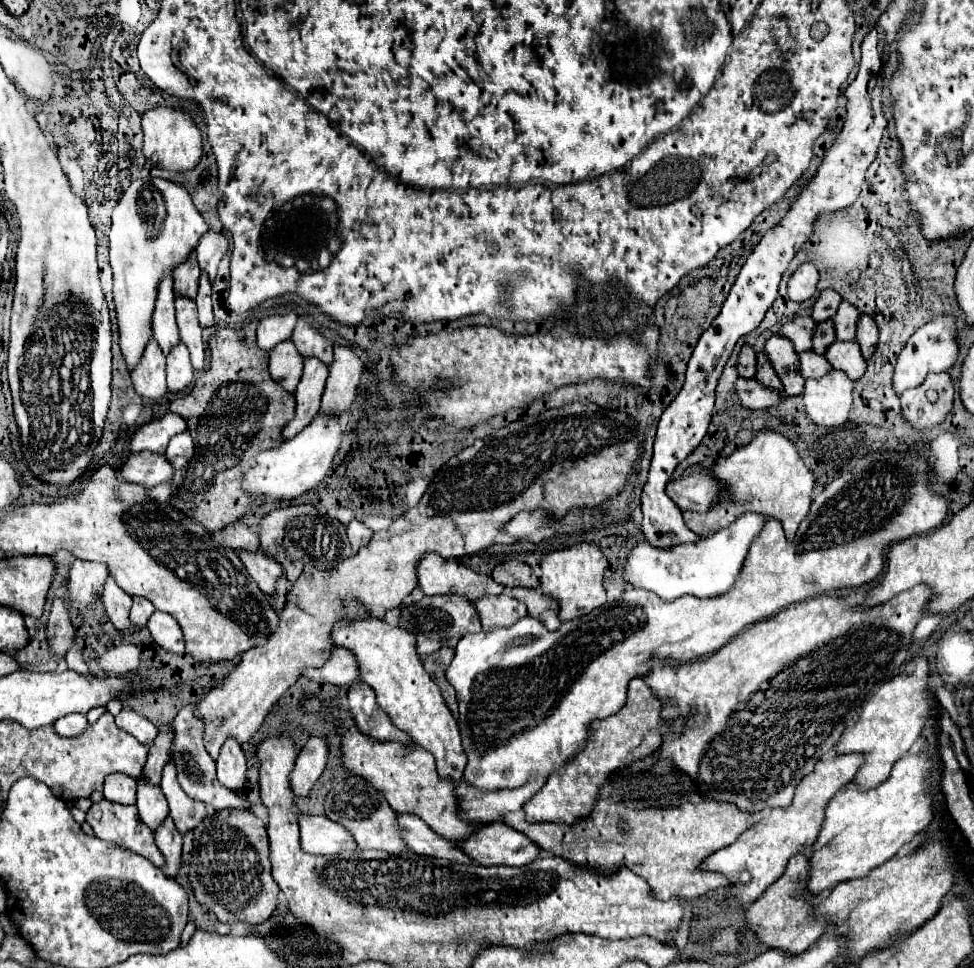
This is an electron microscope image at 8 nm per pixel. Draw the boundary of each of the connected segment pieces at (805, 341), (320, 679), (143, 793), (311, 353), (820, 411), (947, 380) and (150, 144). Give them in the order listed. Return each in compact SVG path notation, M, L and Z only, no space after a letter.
M795 317L793 321L785 323L779 329L779 335L789 337L795 345L795 351L809 351L813 349L813 329L817 327L817 323L813 321L813 317Z
M339 647L333 649L331 657L321 669L307 669L305 677L317 681L317 683L331 683L331 685L351 685L359 673L357 673L357 659L349 649Z
M139 777L139 787L137 787L137 809L139 809L141 821L145 821L145 825L153 829L153 833L169 813L165 795L161 793L161 789L155 785L149 785L143 777Z
M299 319L297 321L297 327L293 331L293 343L297 347L297 351L303 355L303 357L317 357L319 361L323 361L325 365L331 365L333 363L333 347L331 343L319 335L309 323L307 319Z
M843 371L821 379L807 379L801 393L807 417L821 427L839 427L847 421L853 403L853 381Z
M931 373L925 383L901 395L901 417L915 429L931 429L945 421L953 407L953 383L949 373Z
M155 107L151 111L145 111L141 117L143 123L143 133L145 133L145 141L143 141L143 155L161 169L169 169L169 171L189 171L195 165L199 165L203 149L201 149L201 131L197 129L197 125L193 123L193 119L179 111L179 109L169 109L169 107Z

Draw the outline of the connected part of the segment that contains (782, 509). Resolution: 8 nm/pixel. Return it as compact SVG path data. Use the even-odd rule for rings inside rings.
M759 431L749 445L733 451L729 457L719 459L711 469L711 475L717 481L721 481L725 489L725 493L717 497L717 505L713 505L713 509L701 515L687 513L687 511L683 513L685 525L693 533L701 533L701 539L717 533L717 529L725 529L725 525L731 525L743 513L753 511L769 519L773 517L779 519L787 541L791 541L797 533L799 523L809 513L815 477L801 461L795 445L787 437L775 431ZM727 487L729 487L729 493L727 493Z

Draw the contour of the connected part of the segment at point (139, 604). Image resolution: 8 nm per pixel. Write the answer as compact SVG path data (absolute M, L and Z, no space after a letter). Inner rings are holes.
M135 597L133 599L133 607L131 607L131 623L135 627L145 627L145 623L153 615L153 611L155 611L155 607L147 599Z

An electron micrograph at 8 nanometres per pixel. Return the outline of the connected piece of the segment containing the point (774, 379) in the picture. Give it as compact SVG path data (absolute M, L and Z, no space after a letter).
M763 351L757 355L757 375L755 375L755 379L757 379L759 383L767 385L769 389L781 391L781 379L777 377L777 373L775 373L769 357L765 357Z

